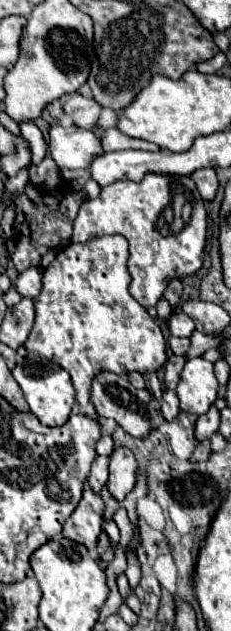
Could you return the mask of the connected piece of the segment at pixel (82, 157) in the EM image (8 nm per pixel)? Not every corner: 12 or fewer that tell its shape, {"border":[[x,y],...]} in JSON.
{"border":[[54,125],[48,151],[58,167],[88,169],[102,153],[98,137]]}

